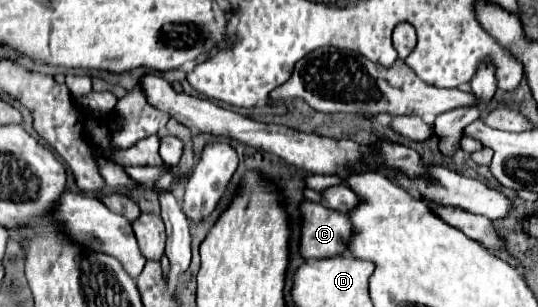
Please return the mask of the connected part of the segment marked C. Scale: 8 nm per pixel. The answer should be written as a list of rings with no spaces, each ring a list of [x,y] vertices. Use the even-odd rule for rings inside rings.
[[[307,201],[301,205],[301,255],[305,259],[327,259],[343,255],[353,235],[353,225],[345,213],[333,211],[323,203]]]

